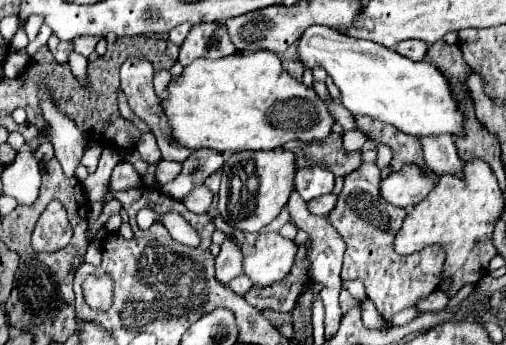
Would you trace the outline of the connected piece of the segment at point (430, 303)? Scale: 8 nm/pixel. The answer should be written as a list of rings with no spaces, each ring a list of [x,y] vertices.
[[[433,291],[427,299],[423,299],[423,303],[417,303],[417,307],[421,311],[439,311],[441,307],[445,307],[449,303],[449,295],[445,295],[445,291]]]

